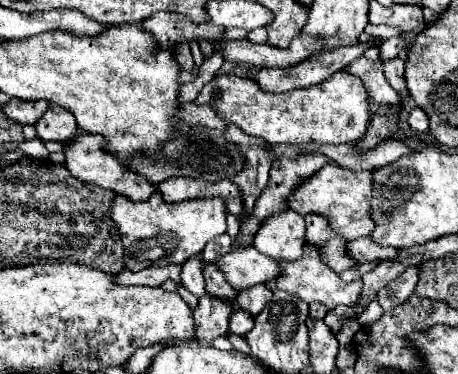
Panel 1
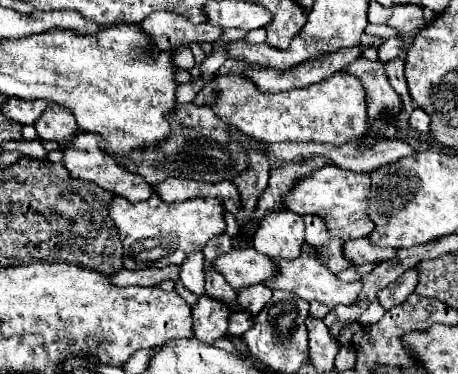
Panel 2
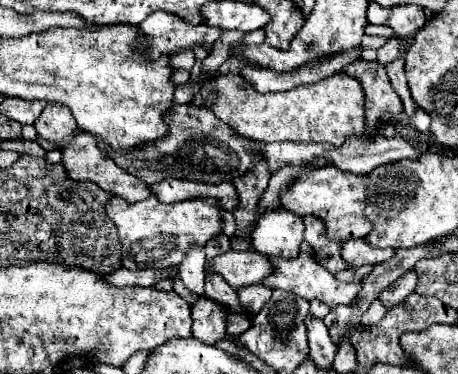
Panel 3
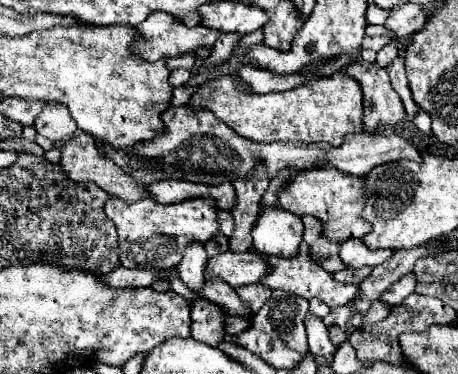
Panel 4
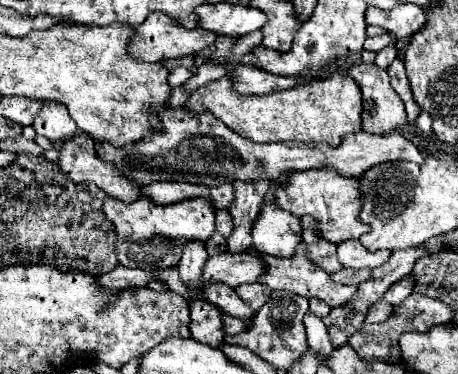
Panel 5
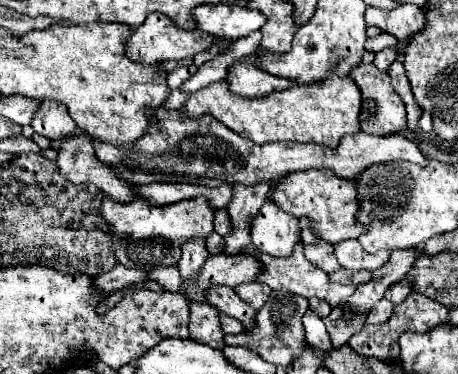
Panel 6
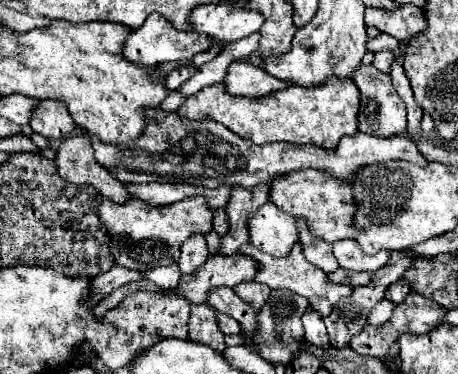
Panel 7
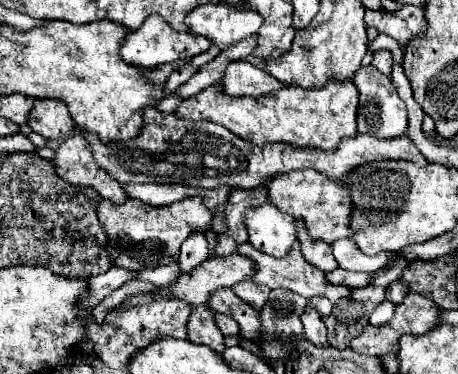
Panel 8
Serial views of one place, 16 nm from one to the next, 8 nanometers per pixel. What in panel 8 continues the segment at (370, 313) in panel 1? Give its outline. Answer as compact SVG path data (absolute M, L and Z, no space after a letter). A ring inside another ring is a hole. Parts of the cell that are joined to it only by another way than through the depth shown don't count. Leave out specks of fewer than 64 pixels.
M382 300L382 302L374 308L374 312L372 312L372 316L370 316L370 324L372 324L372 326L380 326L380 324L384 324L384 320L390 320L392 314L394 314L394 304L388 302L388 300Z

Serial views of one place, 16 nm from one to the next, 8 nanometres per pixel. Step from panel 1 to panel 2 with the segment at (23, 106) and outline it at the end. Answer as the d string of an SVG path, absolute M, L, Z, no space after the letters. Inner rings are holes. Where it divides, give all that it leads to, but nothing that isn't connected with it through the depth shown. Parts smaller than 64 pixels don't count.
M8 100L6 104L2 104L2 112L4 116L8 116L14 122L20 124L34 124L36 116L40 116L46 108L44 100L38 102L24 102L24 100Z

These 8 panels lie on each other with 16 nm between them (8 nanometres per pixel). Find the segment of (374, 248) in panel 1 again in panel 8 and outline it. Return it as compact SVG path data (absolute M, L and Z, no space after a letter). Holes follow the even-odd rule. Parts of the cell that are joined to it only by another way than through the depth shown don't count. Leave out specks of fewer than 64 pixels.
M350 238L332 242L332 248L334 248L338 266L344 270L356 270L356 272L376 272L384 264L388 264L388 256L390 256L390 252L378 252L376 256L368 256L360 252L356 242L352 242Z

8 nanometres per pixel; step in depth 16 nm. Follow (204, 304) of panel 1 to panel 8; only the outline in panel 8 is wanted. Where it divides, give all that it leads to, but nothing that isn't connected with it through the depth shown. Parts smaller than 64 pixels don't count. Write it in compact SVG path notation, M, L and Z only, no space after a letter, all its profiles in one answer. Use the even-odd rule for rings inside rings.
M192 306L188 320L188 340L196 344L208 344L214 352L224 352L224 334L216 326L214 310L210 306Z

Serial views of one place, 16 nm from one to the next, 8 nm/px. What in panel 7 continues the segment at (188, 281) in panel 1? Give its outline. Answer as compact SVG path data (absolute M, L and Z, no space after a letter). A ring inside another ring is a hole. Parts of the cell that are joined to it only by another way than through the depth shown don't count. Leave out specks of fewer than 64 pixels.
M204 236L188 238L180 250L182 250L182 254L178 260L178 268L180 268L182 276L194 276L196 270L200 268L200 264L204 264L204 260L210 256Z

